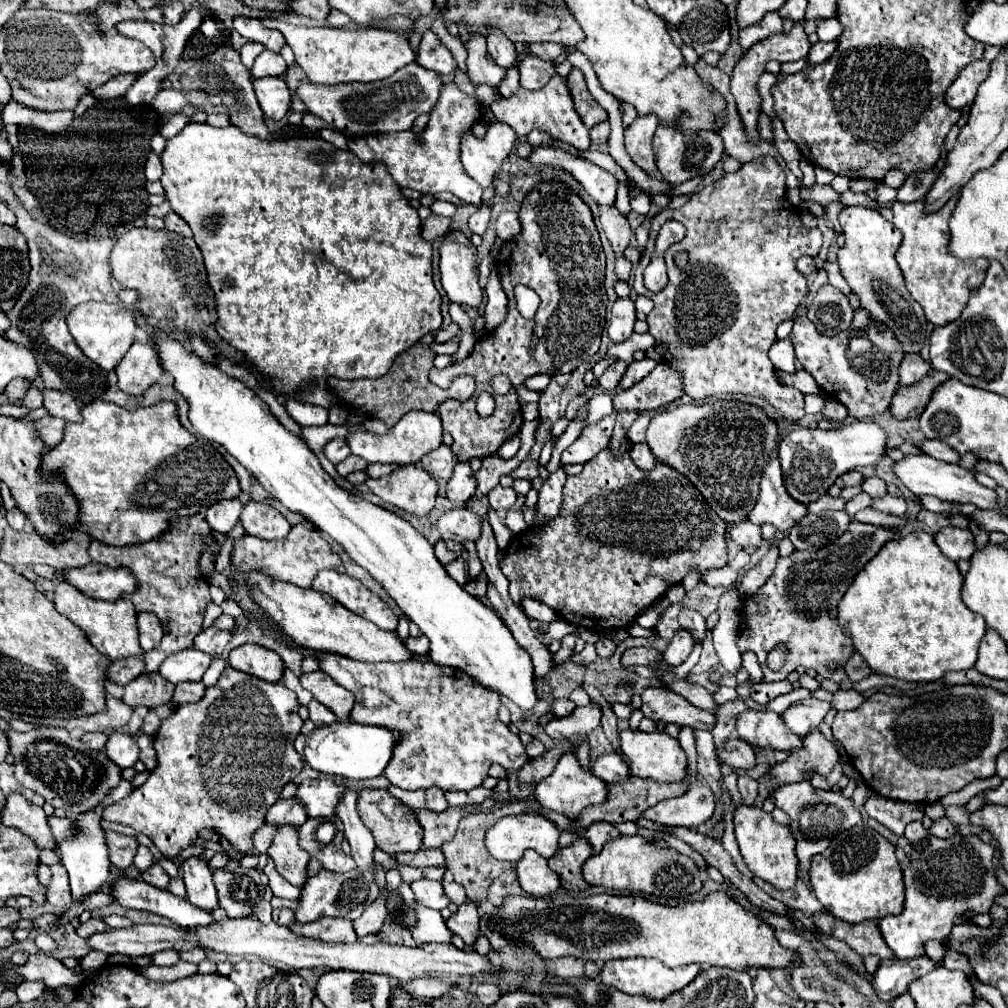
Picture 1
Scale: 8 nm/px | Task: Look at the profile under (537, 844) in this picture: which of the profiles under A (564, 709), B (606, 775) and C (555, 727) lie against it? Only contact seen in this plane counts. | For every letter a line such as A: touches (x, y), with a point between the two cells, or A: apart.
A: apart
B: apart
C: apart

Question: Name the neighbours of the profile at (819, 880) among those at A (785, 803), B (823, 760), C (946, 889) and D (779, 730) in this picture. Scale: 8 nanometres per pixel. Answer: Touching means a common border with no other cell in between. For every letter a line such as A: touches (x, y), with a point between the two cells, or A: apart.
A: touches (827, 847)
B: apart
C: touches (904, 899)
D: apart

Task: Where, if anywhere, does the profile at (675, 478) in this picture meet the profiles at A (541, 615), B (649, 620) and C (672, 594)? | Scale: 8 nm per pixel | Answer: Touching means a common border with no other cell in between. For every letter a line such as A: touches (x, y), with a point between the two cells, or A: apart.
A: touches (541, 602)
B: touches (642, 612)
C: touches (667, 586)

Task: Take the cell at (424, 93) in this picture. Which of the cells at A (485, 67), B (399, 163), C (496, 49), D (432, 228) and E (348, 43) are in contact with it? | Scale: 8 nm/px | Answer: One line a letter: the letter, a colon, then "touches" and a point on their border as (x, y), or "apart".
A: apart
B: touches (379, 133)
C: apart
D: apart
E: touches (359, 81)

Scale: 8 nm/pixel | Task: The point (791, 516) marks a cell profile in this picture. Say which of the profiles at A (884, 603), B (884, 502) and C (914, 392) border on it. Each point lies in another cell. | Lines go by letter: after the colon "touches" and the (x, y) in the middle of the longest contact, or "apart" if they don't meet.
A: apart
B: apart
C: apart

